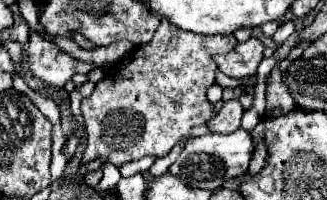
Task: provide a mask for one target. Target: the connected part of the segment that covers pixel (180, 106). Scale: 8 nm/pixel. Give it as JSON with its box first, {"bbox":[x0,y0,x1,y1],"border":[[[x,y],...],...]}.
{"bbox":[82,22,236,168],"border":[[[160,22],[160,26],[158,26],[154,38],[152,38],[150,42],[146,42],[146,44],[134,48],[130,54],[126,54],[126,56],[124,56],[124,58],[122,58],[122,60],[120,60],[120,62],[106,74],[106,78],[100,80],[100,82],[96,84],[92,96],[86,98],[86,100],[82,100],[82,116],[84,116],[86,132],[88,132],[88,146],[86,146],[86,150],[84,150],[82,164],[88,164],[88,162],[100,158],[100,160],[104,160],[106,164],[114,164],[116,168],[120,168],[122,164],[132,162],[132,160],[140,160],[140,158],[144,158],[144,156],[158,156],[158,158],[160,158],[160,156],[166,156],[166,154],[170,152],[170,148],[172,148],[174,144],[178,144],[178,140],[180,140],[182,136],[188,136],[190,130],[192,130],[194,126],[206,124],[208,120],[214,118],[214,108],[212,108],[212,104],[210,104],[208,98],[206,98],[206,90],[214,84],[216,62],[212,60],[212,56],[214,56],[214,54],[220,54],[220,52],[228,52],[228,50],[232,50],[234,46],[236,46],[236,38],[234,38],[232,34],[224,34],[224,36],[222,36],[222,34],[218,34],[218,36],[188,34],[186,30],[176,30],[176,26],[168,26],[168,22]]]}

